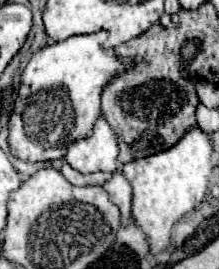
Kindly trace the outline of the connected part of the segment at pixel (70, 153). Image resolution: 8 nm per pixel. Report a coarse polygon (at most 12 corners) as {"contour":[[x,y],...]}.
{"contour":[[101,116],[89,138],[69,146],[79,172],[115,172],[117,138]]}

